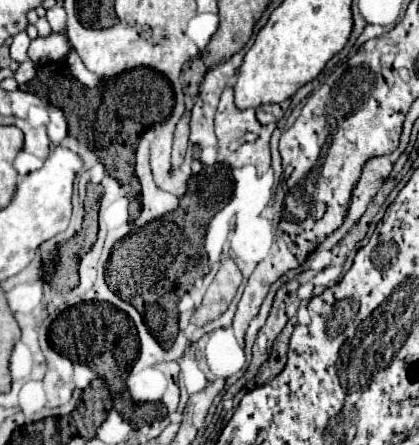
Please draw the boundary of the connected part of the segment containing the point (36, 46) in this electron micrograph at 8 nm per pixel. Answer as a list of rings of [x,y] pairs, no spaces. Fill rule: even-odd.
[[[51,34],[47,38],[37,38],[29,46],[29,60],[37,64],[39,58],[57,61],[70,52],[69,39],[65,34]]]

